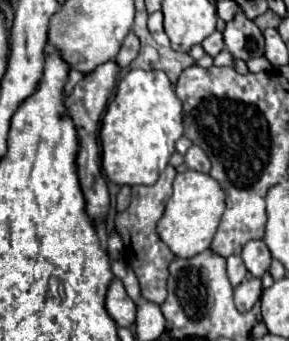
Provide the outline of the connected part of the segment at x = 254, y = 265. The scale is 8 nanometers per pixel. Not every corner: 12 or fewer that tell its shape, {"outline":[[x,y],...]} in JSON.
{"outline":[[263,240],[247,242],[243,258],[247,270],[261,278],[269,270],[271,252]]}

